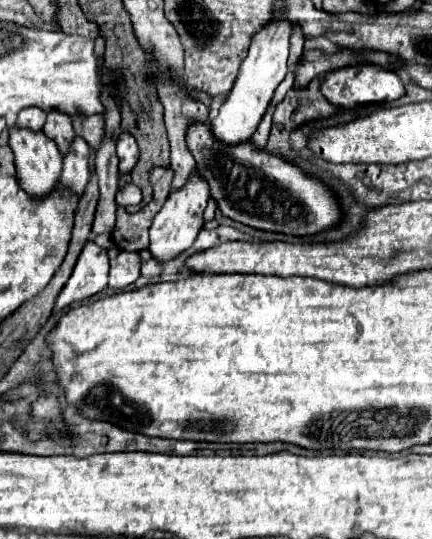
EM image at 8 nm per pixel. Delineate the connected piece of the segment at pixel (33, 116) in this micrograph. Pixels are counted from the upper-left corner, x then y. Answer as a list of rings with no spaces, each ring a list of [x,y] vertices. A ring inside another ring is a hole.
[[[26,108],[16,118],[16,128],[28,128],[28,130],[42,130],[46,122],[46,112],[40,112],[38,108]]]

